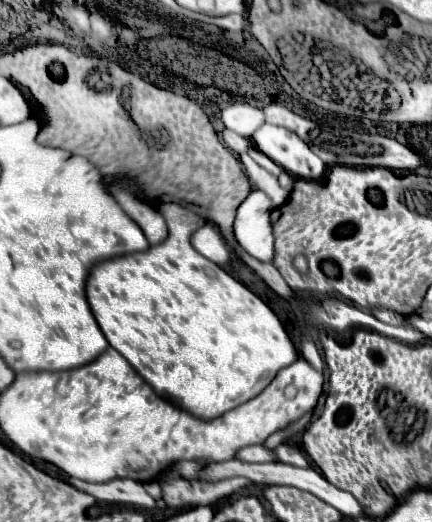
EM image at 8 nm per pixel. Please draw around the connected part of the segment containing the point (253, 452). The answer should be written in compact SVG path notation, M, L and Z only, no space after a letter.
M260 444L240 448L234 458L242 460L242 462L274 462L274 454L270 450L266 450L264 446L260 446Z

